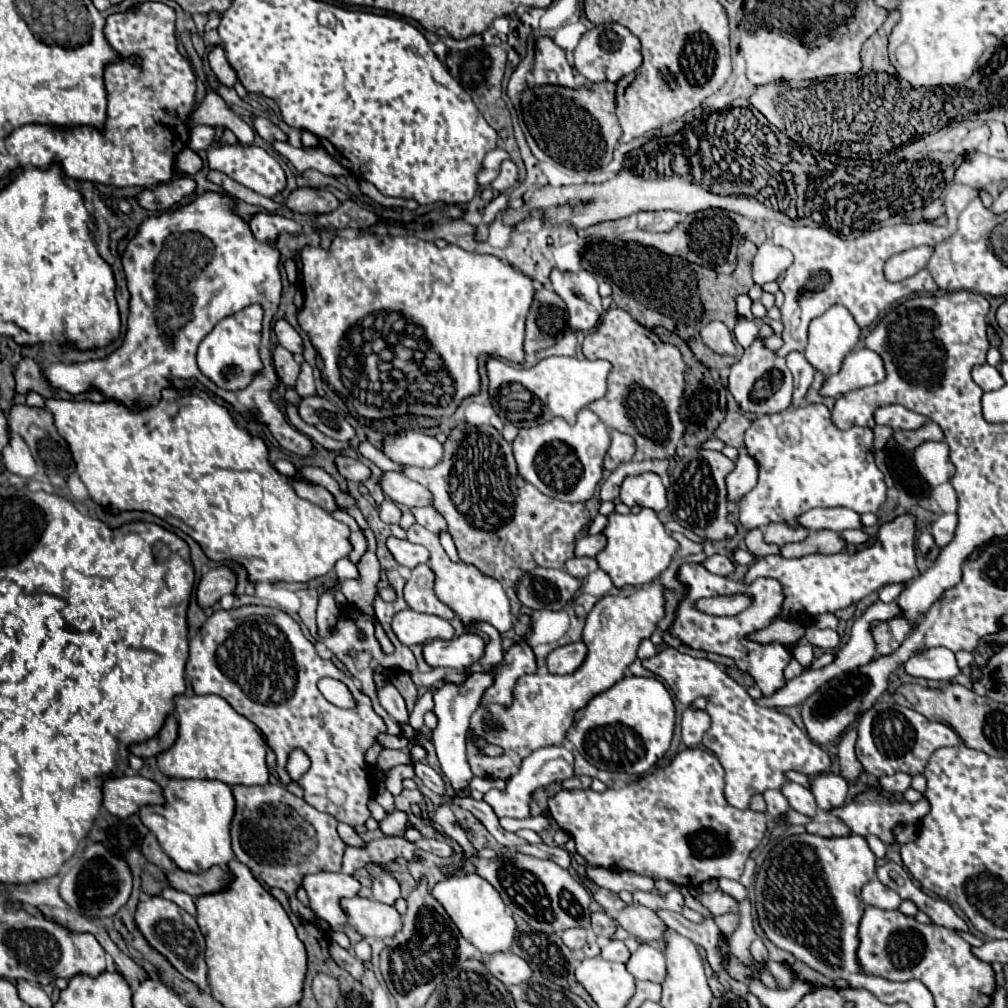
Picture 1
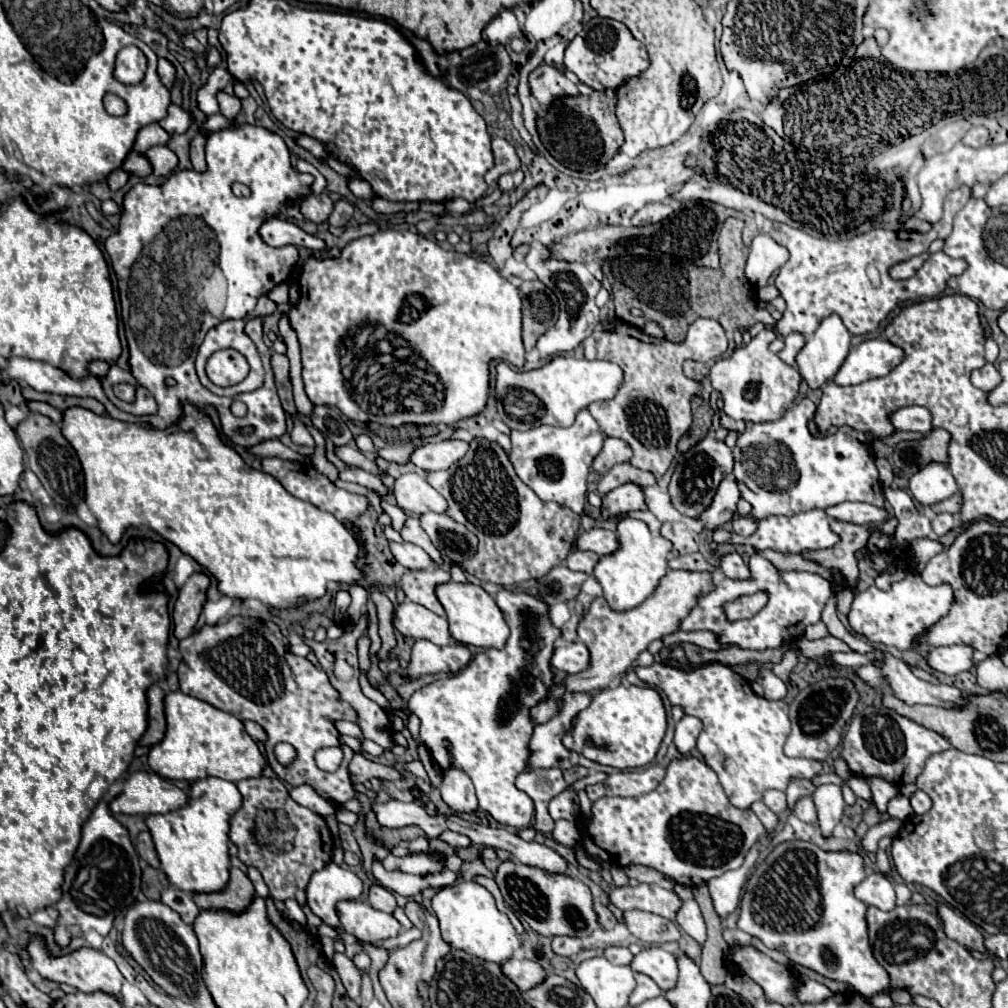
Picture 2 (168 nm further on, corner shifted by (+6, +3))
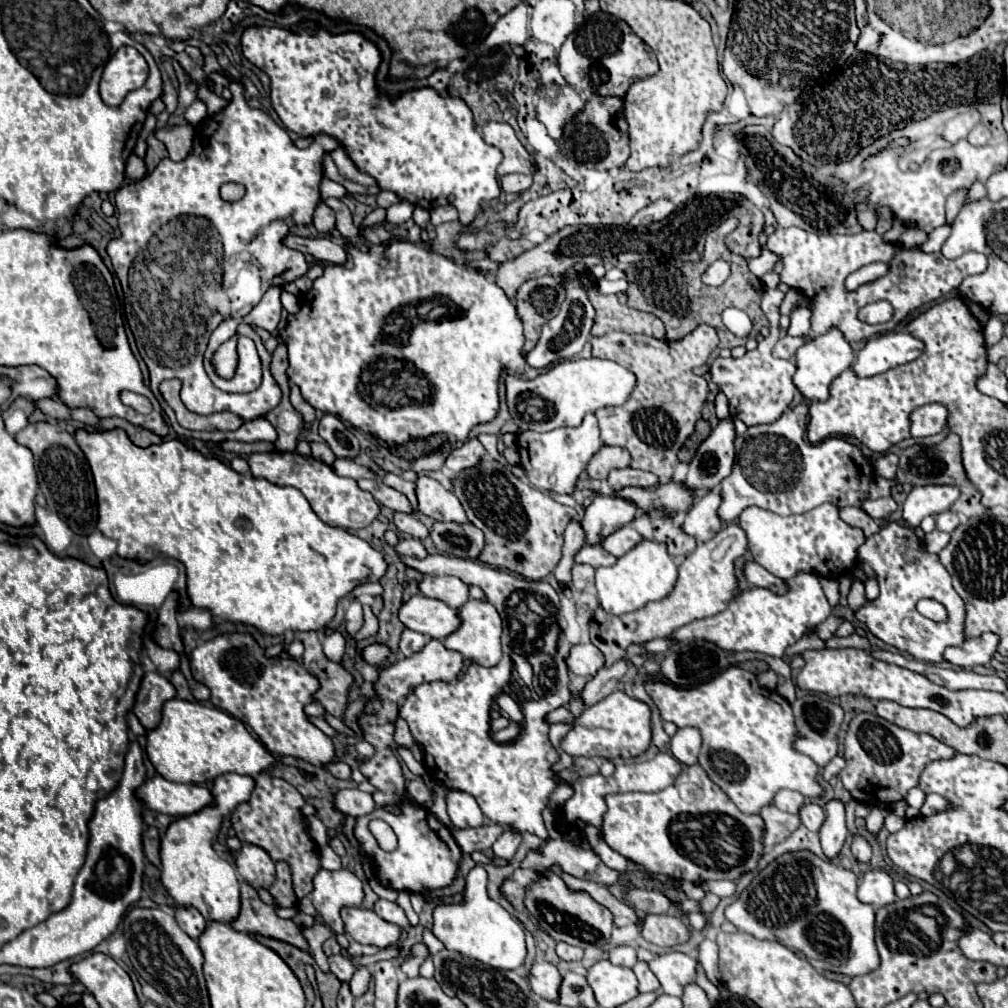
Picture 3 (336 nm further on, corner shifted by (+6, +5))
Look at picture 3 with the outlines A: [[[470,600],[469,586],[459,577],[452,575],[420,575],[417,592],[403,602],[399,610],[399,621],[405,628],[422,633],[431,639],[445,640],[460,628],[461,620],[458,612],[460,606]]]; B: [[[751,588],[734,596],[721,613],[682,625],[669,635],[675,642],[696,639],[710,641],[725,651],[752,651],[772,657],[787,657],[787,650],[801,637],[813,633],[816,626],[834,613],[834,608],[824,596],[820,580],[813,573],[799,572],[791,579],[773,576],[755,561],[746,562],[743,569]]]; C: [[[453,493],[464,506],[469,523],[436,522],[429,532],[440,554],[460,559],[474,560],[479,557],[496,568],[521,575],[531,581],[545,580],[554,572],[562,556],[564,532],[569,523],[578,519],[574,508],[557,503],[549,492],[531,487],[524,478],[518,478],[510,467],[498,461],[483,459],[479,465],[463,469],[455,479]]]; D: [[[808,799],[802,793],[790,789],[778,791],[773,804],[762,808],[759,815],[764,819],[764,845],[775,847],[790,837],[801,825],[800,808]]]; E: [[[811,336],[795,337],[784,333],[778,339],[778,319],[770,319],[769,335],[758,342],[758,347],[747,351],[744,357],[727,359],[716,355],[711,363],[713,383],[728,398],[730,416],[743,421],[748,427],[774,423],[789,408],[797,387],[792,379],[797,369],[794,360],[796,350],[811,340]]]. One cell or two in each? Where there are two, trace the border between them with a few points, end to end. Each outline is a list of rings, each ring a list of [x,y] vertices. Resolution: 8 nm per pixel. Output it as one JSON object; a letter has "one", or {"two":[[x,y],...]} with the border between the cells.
{"A":{"two":[[416,592],[425,596],[439,598],[457,608]]},"B":{"two":[[787,580],[786,583],[789,587],[784,593],[773,592],[760,586],[751,586]]},"C":{"two":[[469,522],[472,522],[484,536],[485,543],[479,556]]},"D":{"two":[[773,804],[782,810],[798,814]]},"E":{"two":[[778,339],[772,348],[772,353],[779,358],[793,359]]}}

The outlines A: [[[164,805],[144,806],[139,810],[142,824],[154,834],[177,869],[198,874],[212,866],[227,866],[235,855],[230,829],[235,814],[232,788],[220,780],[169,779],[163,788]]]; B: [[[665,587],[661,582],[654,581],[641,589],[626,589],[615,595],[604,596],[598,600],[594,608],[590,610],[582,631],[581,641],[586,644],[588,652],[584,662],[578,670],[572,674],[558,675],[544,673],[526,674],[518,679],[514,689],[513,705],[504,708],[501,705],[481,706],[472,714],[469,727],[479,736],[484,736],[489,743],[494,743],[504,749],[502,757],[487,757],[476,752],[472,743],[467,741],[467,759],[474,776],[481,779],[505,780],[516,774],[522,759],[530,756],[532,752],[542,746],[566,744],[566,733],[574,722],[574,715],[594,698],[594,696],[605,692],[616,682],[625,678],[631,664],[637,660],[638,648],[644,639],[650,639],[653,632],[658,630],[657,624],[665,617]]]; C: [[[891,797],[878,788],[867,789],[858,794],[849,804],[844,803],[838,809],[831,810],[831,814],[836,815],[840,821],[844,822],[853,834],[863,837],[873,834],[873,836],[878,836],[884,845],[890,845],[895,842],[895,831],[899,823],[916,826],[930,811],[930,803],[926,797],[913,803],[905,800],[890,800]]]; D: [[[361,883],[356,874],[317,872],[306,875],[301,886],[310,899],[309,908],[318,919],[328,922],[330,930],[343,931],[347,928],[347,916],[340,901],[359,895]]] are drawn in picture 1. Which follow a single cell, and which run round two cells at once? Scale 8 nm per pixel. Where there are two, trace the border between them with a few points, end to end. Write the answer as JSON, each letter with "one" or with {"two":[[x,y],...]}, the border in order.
{"A":"one","B":"one","C":"one","D":"one"}

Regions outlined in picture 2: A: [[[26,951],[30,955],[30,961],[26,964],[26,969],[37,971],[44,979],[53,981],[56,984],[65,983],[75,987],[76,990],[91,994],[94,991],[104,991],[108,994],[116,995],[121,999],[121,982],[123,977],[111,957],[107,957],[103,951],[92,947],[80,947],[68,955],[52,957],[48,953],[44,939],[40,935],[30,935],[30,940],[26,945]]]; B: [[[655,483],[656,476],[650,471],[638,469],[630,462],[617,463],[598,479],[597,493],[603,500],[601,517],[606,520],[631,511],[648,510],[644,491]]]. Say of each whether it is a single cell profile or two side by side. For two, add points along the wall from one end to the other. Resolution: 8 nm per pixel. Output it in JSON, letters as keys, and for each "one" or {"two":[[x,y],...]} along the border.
{"A":"one","B":{"two":[[644,488],[635,482],[628,481],[609,490],[602,496]]}}

